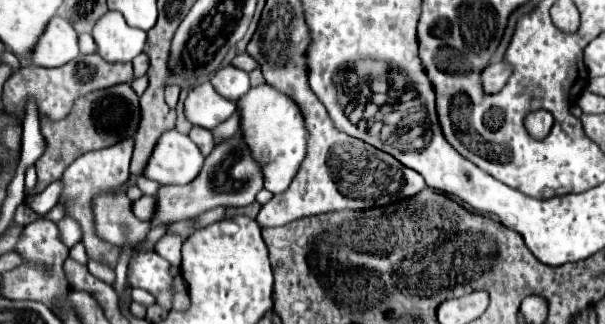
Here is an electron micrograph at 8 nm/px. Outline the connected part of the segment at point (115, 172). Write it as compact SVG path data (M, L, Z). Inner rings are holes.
M124 138L122 142L114 144L114 146L108 146L108 148L102 148L102 150L94 150L94 152L88 152L88 154L82 154L74 164L70 164L62 176L62 182L64 182L64 192L60 196L62 202L66 202L66 214L76 218L84 230L84 236L82 236L82 242L86 246L86 252L90 258L96 258L96 260L104 260L108 262L110 266L116 266L116 260L122 252L122 248L118 246L112 246L108 242L102 242L96 234L94 234L94 216L92 216L92 198L96 194L102 194L102 192L112 192L114 188L122 186L130 172L128 172L128 164L130 164L130 156L132 156L132 146L134 146L134 138Z

